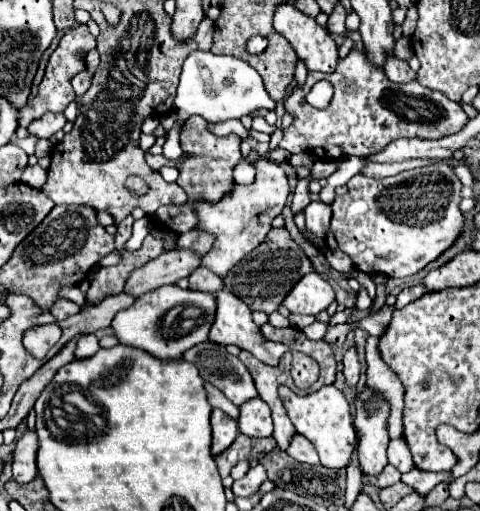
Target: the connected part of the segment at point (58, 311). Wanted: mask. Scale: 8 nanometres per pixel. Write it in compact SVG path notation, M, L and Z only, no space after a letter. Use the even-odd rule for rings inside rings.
M59 298L59 300L51 306L51 310L49 310L49 312L53 314L53 318L55 318L55 320L63 320L63 318L73 316L73 314L77 312L77 306L75 306L71 300Z

